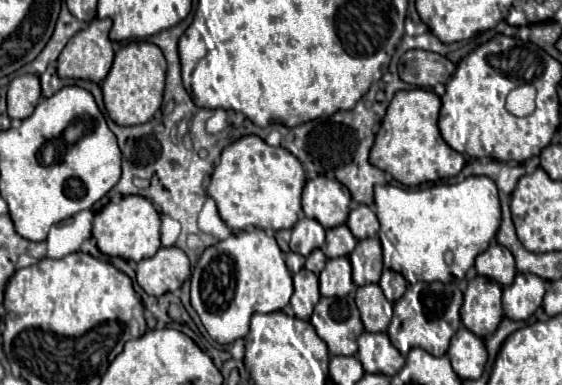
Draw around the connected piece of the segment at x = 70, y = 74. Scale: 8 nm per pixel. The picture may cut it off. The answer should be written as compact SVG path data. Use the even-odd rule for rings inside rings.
M95 18L89 28L77 32L63 48L57 60L59 78L101 82L113 62L113 44L109 40L109 18Z

